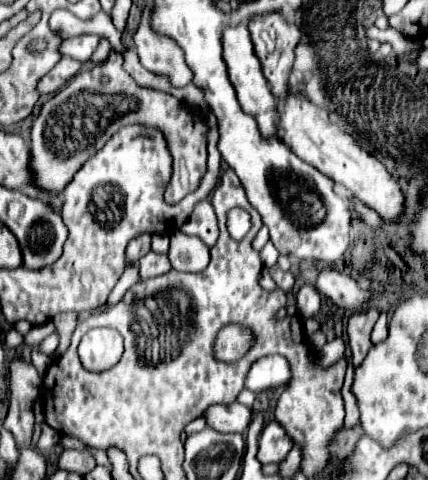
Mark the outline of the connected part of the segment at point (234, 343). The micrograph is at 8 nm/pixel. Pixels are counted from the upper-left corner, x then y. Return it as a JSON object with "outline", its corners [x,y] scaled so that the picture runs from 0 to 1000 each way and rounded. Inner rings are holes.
{"outline":[[[526,679],[502,708],[502,738],[512,750],[544,754],[563,742],[563,717],[586,717],[591,696],[563,679]]]}

